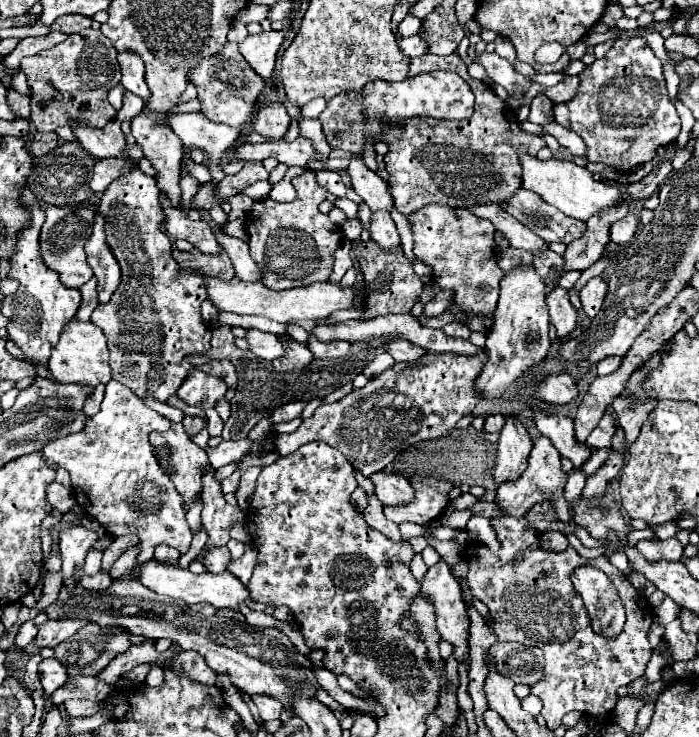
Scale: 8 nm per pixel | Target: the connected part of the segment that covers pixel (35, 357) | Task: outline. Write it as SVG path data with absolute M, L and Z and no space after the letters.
M24 189L20 195L20 201L28 205L32 213L32 223L30 227L22 229L18 233L18 243L16 243L16 255L10 259L12 269L8 277L20 281L20 291L16 295L10 295L2 303L2 313L10 319L6 329L8 329L8 339L20 347L20 351L26 355L26 359L34 365L48 365L50 351L58 343L62 329L66 329L66 323L70 323L70 317L76 315L80 307L80 291L78 289L68 289L62 285L58 279L58 273L50 271L44 261L40 259L38 253L38 235L40 227L44 223L44 209L38 205L36 197L32 195L30 189Z

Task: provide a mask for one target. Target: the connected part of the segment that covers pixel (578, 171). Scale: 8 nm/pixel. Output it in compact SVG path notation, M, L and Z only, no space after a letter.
M520 155L520 163L522 163L522 187L538 193L546 203L558 207L564 215L572 219L586 221L592 215L622 203L620 187L596 181L586 167L578 167L572 161L560 161L560 159L538 161L532 155Z

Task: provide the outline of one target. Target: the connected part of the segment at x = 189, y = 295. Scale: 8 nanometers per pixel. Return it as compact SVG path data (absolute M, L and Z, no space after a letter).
M132 167L126 175L120 175L108 185L108 189L104 191L100 199L98 211L106 219L106 241L122 269L122 283L114 291L110 303L98 305L92 313L92 323L100 327L108 339L112 377L120 381L122 385L130 387L134 395L138 395L140 399L156 399L160 403L166 403L178 391L180 383L186 381L186 375L192 369L200 369L204 373L220 377L228 383L230 389L236 389L236 383L238 383L236 367L228 359L222 359L222 361L212 359L210 363L196 365L196 367L184 361L186 355L192 355L192 353L204 355L210 349L212 329L208 329L200 313L200 305L206 299L206 287L202 287L200 275L182 271L172 259L172 241L164 233L160 191L156 187L154 177L142 173L138 167Z

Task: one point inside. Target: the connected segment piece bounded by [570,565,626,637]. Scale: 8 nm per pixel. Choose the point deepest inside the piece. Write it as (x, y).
(601, 599)

